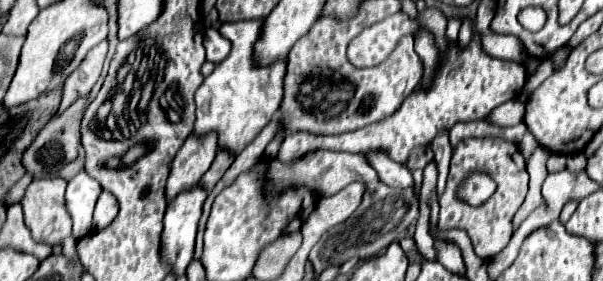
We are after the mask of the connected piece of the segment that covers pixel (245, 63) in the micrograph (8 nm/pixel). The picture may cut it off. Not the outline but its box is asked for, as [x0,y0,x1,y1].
[195,20,287,154]

